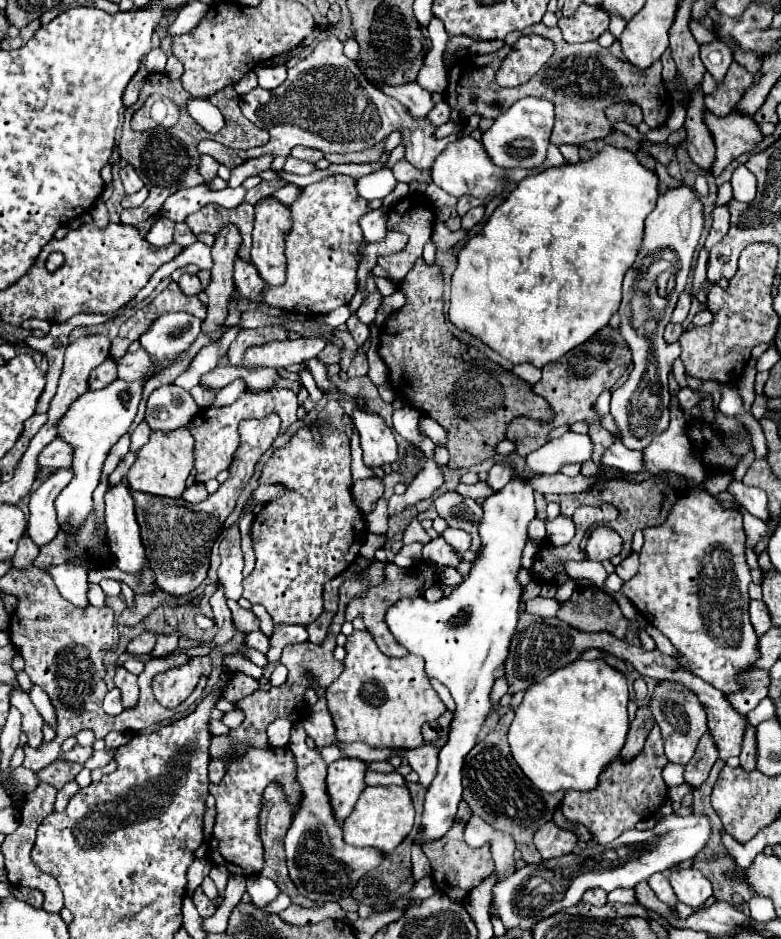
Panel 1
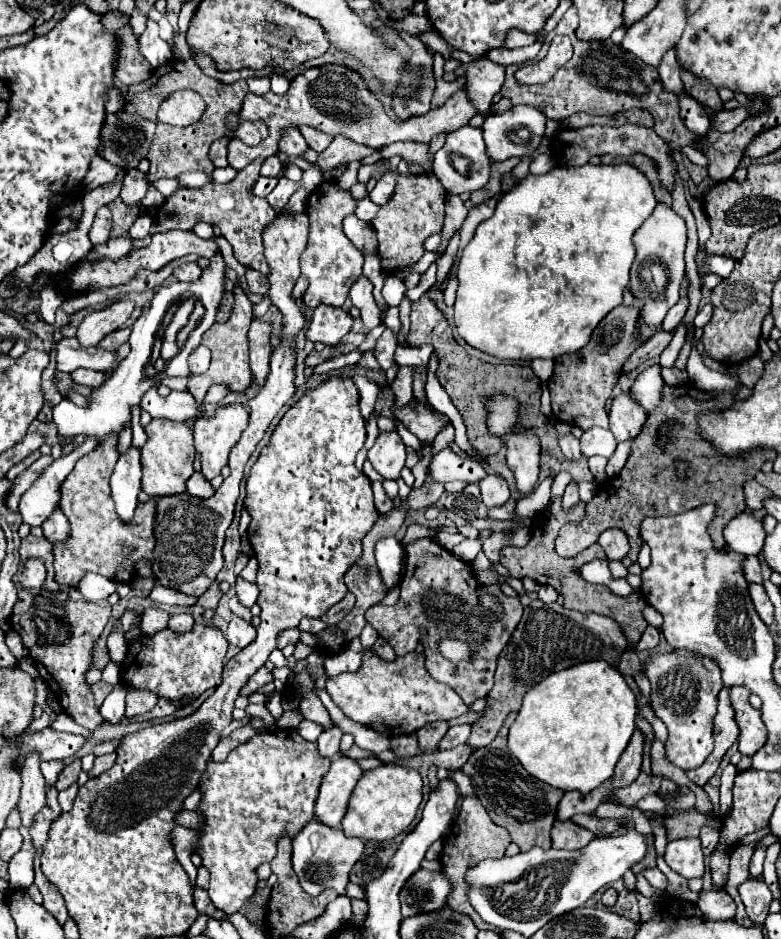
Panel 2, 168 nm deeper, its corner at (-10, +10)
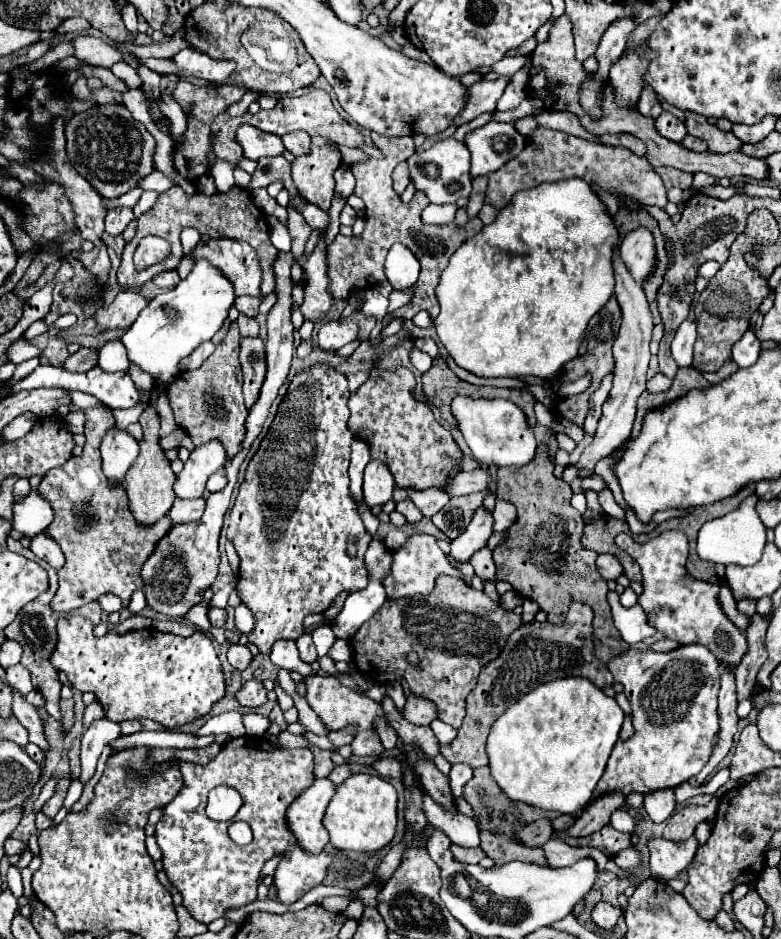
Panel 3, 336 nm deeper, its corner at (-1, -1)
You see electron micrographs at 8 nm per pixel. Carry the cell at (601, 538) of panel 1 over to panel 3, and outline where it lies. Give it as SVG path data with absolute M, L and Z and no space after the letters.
M600 553L600 555L598 555L596 567L598 567L598 573L600 573L606 581L608 581L608 579L616 579L616 577L622 573L620 561L618 561L614 555L608 555L608 553Z

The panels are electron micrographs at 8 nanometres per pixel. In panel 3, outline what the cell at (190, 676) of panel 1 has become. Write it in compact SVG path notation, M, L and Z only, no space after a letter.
M64 617L58 619L58 647L52 655L52 663L58 671L68 675L72 687L84 691L92 691L96 699L104 707L104 715L110 721L124 719L154 719L162 723L166 729L174 729L182 723L188 723L204 713L224 697L224 671L220 659L212 647L212 639L208 639L202 631L196 631L190 637L178 637L172 633L160 633L152 627L142 631L130 631L124 635L116 635L108 631L104 637L94 637L94 625L82 617Z

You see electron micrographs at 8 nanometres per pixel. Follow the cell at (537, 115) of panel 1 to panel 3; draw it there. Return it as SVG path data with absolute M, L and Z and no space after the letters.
M490 121L484 127L470 131L464 143L472 153L472 177L502 169L522 153L522 147L526 147L526 139L512 123L498 121Z

